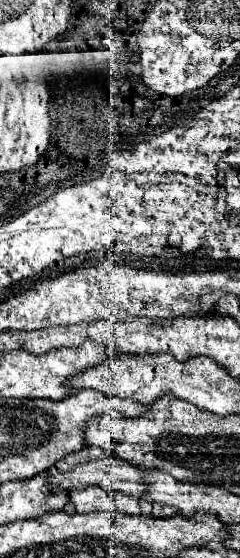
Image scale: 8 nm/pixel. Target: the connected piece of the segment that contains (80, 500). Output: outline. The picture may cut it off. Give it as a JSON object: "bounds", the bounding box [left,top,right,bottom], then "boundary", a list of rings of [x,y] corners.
{"bounds":[70,486,112,512],"boundary":[[[86,486],[82,490],[74,490],[70,494],[70,502],[76,506],[76,512],[96,512],[96,510],[112,510],[112,496],[98,486]]]}

